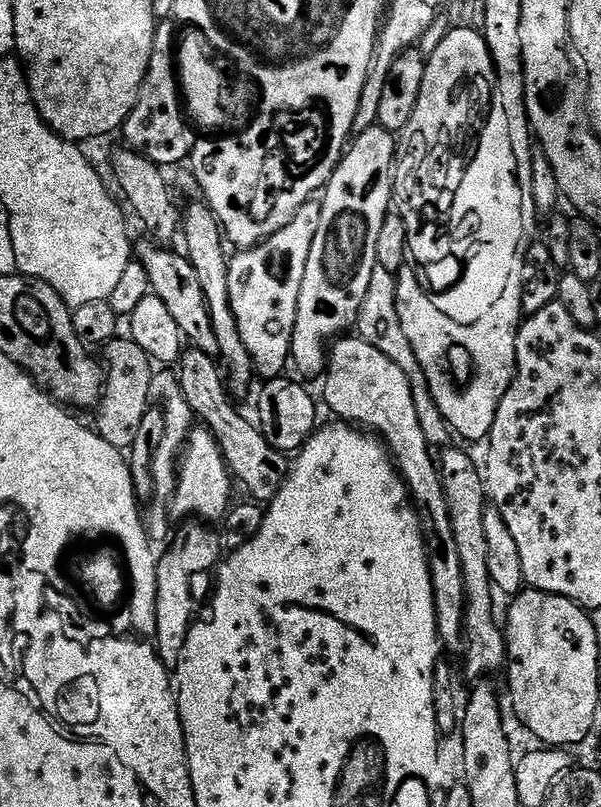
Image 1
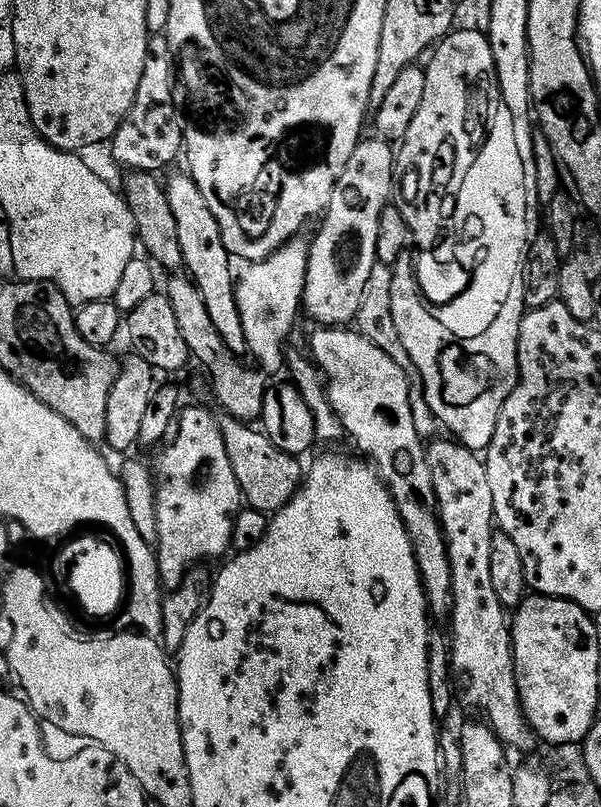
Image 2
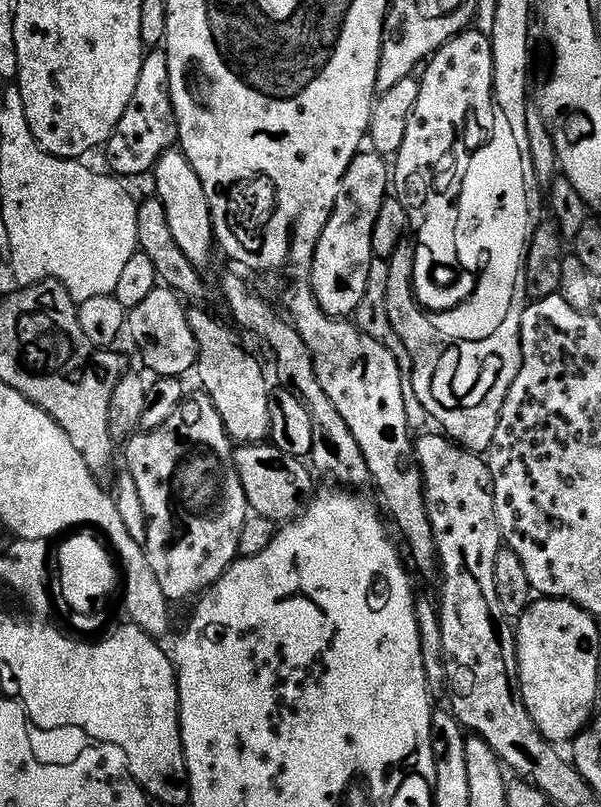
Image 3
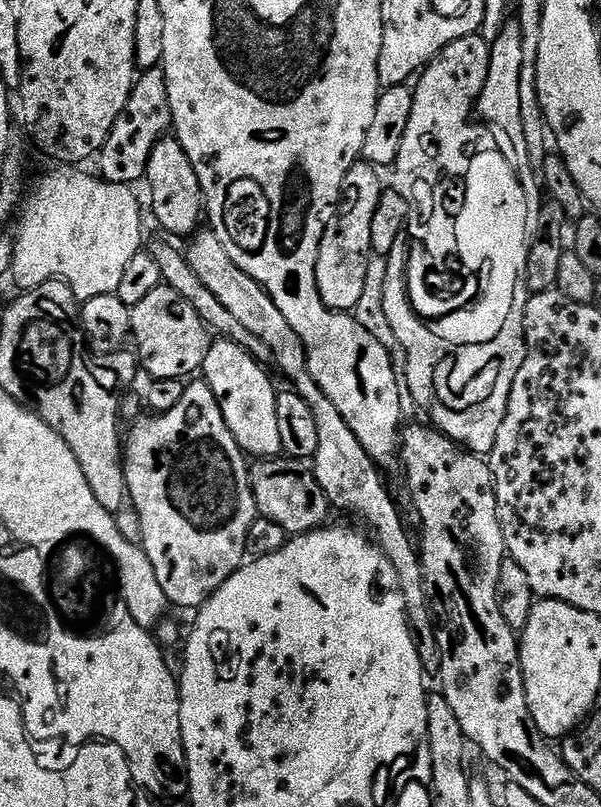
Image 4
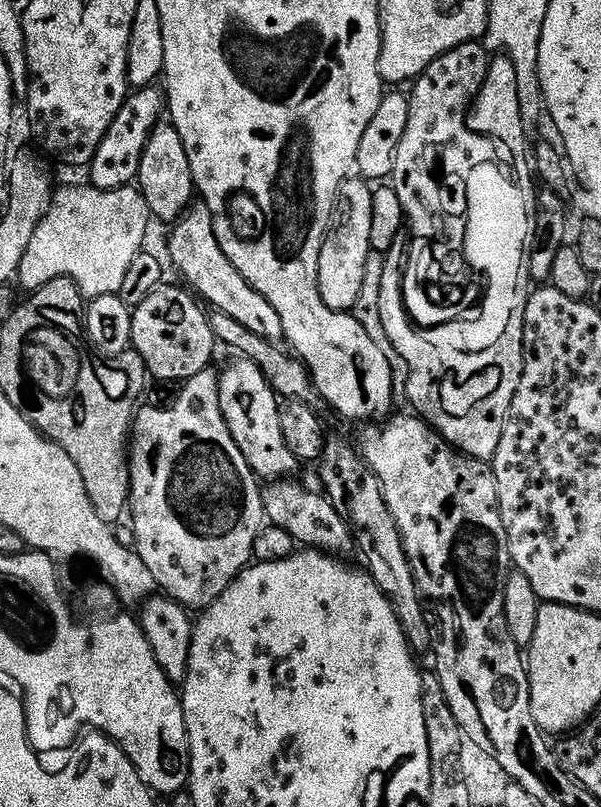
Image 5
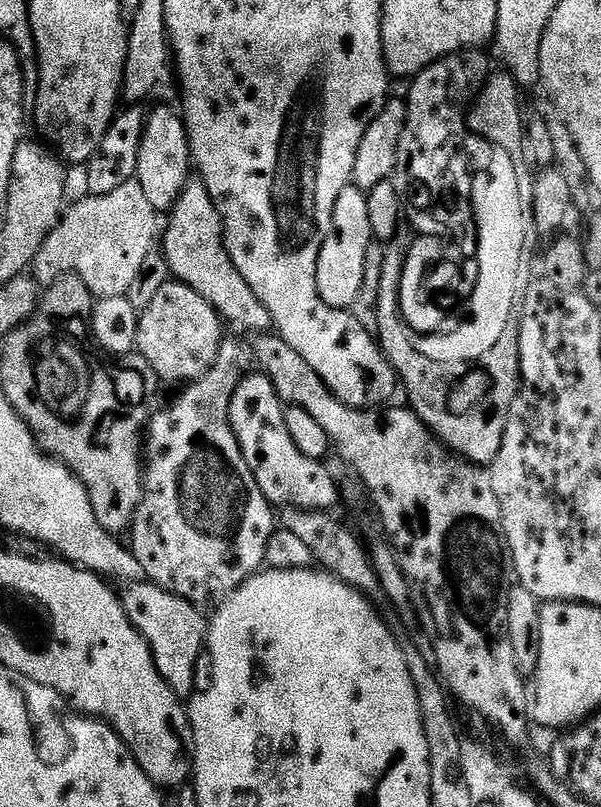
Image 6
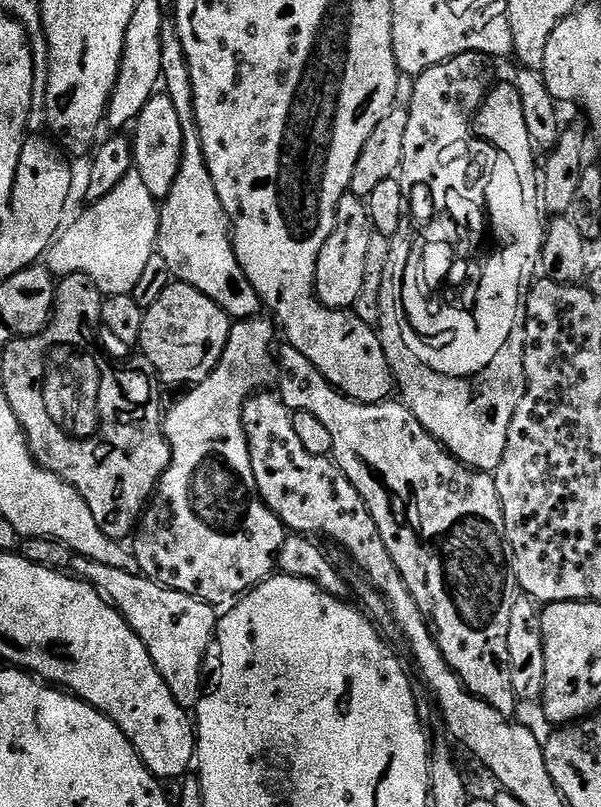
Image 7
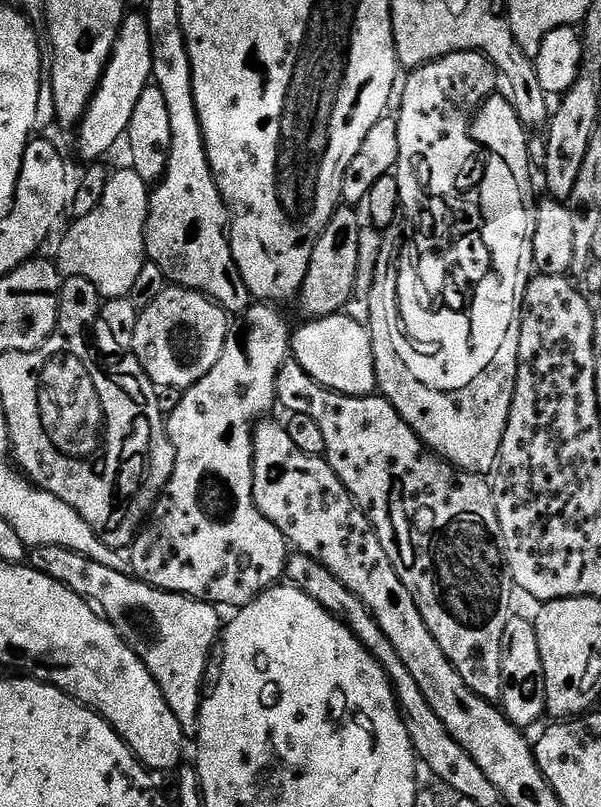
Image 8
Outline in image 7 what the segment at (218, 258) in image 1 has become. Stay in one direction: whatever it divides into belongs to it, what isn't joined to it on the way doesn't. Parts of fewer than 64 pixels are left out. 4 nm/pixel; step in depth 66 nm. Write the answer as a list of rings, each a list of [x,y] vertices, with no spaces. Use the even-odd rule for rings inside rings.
[[[151,95],[136,116],[132,129],[134,130],[130,132],[130,143],[134,171],[140,175],[146,190],[150,190],[153,198],[163,198],[173,185],[180,169],[180,159],[184,156],[184,124],[171,96]]]

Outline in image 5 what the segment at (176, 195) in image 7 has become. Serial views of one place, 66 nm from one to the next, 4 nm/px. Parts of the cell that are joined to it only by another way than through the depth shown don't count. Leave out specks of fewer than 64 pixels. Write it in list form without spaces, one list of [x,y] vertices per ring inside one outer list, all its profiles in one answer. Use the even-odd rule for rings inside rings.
[[[193,203],[188,211],[175,221],[173,228],[176,229],[168,240],[168,256],[172,259],[173,266],[188,279],[187,287],[195,290],[201,301],[209,300],[215,311],[230,314],[234,322],[242,322],[246,330],[254,330],[254,334],[273,342],[283,341],[282,318],[278,318],[278,310],[274,310],[274,306],[270,306],[270,302],[266,302],[266,298],[262,298],[262,294],[258,294],[258,290],[254,290],[250,282],[246,282],[246,278],[238,274],[230,258],[226,258],[216,237],[207,204]]]

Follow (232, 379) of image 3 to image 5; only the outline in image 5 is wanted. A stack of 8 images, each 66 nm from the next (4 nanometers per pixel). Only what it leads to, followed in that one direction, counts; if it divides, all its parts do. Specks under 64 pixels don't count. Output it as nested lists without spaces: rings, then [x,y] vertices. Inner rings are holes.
[[[236,358],[233,364],[225,366],[219,377],[220,409],[224,421],[256,476],[264,482],[275,482],[291,477],[292,471],[298,467],[298,461],[294,454],[290,454],[286,438],[282,438],[282,425],[278,422],[280,400],[276,391],[266,382],[262,370],[258,370],[254,362]]]

